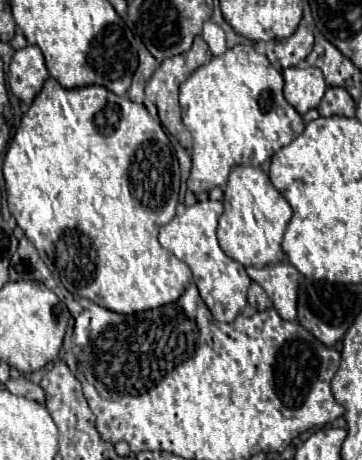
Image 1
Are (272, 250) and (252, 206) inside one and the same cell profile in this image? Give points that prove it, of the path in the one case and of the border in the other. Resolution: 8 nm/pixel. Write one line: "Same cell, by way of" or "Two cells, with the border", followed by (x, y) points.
Same cell, by way of (265, 253), (253, 227), (248, 210)

